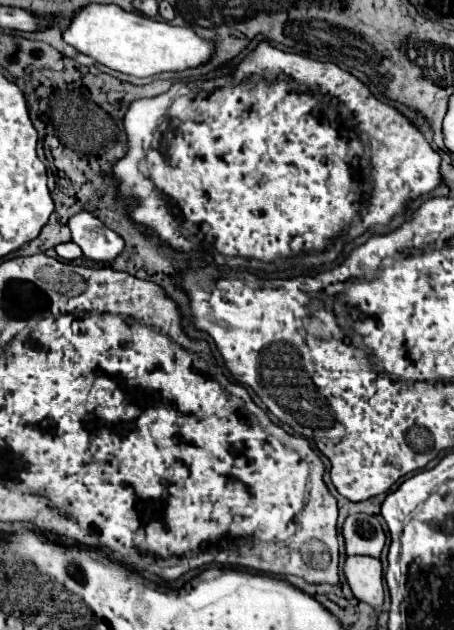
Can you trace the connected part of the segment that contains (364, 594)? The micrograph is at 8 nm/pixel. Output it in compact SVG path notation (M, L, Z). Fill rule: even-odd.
M348 556L344 564L344 576L354 596L372 608L380 608L384 602L382 564L372 556Z

